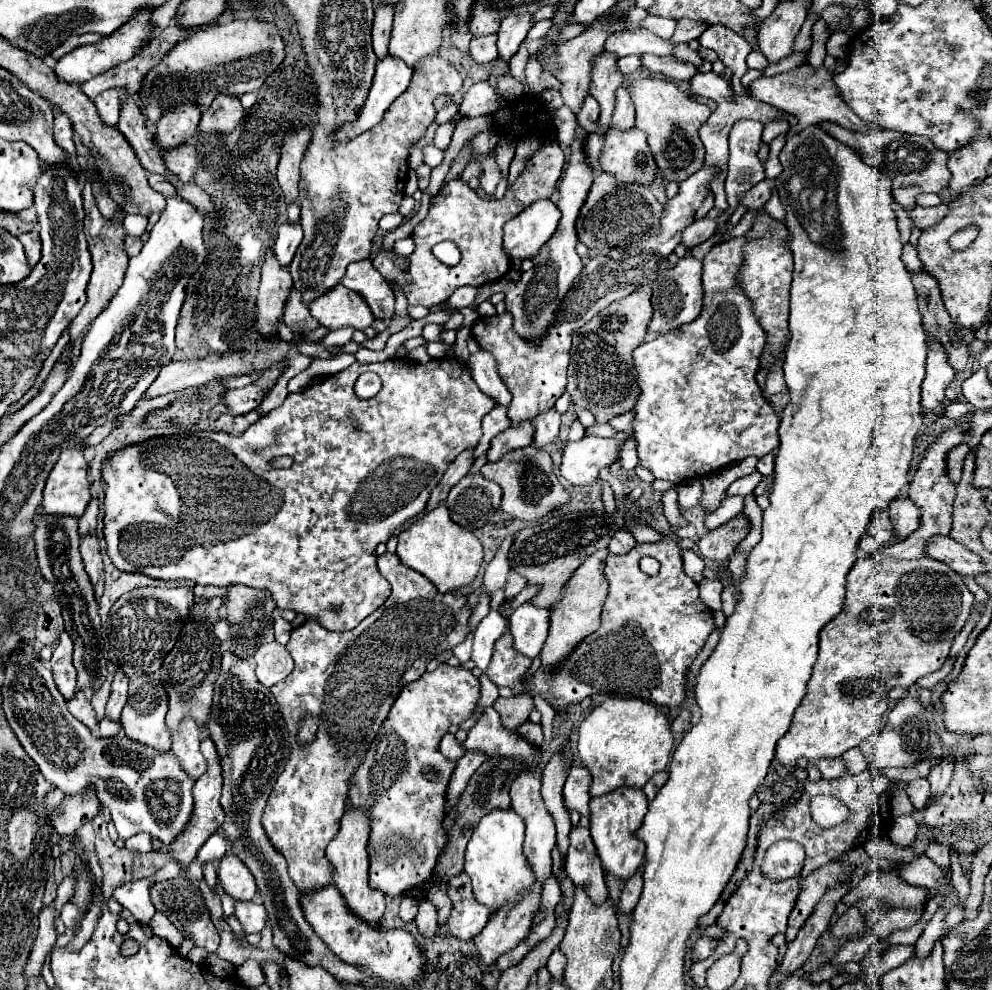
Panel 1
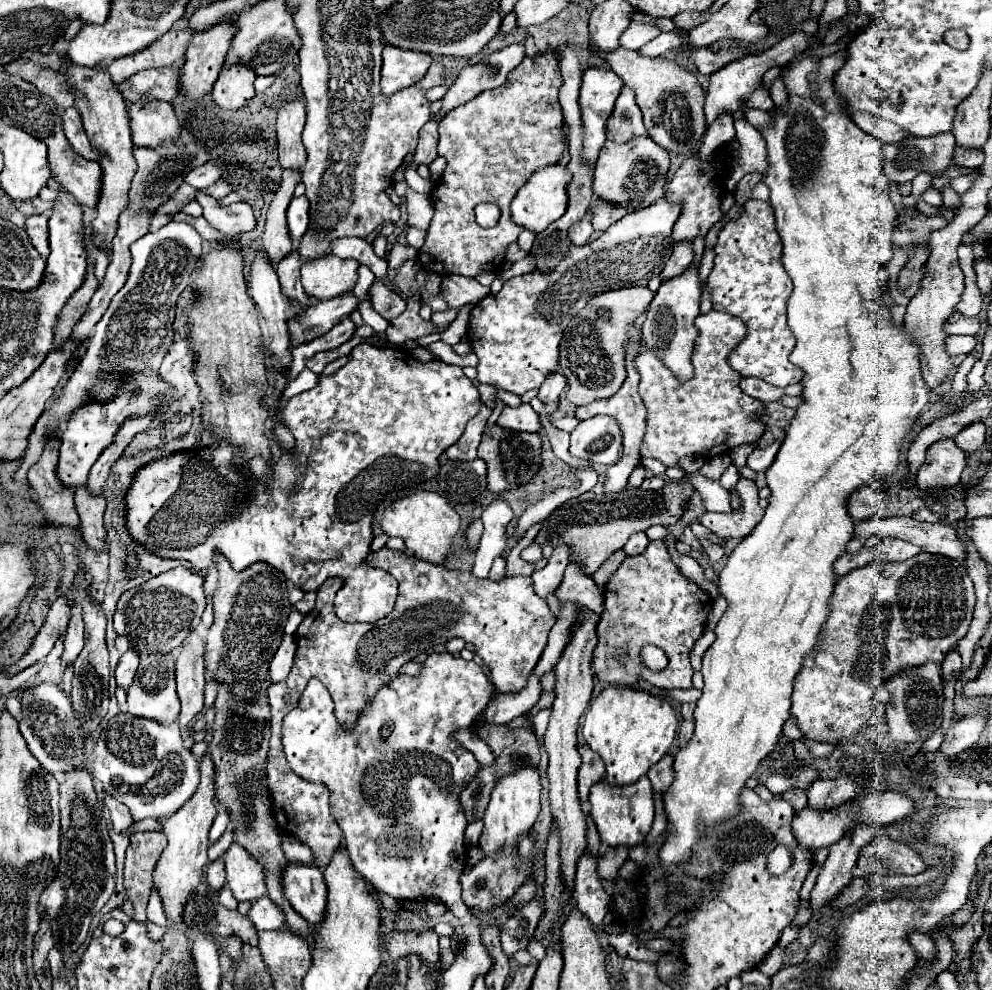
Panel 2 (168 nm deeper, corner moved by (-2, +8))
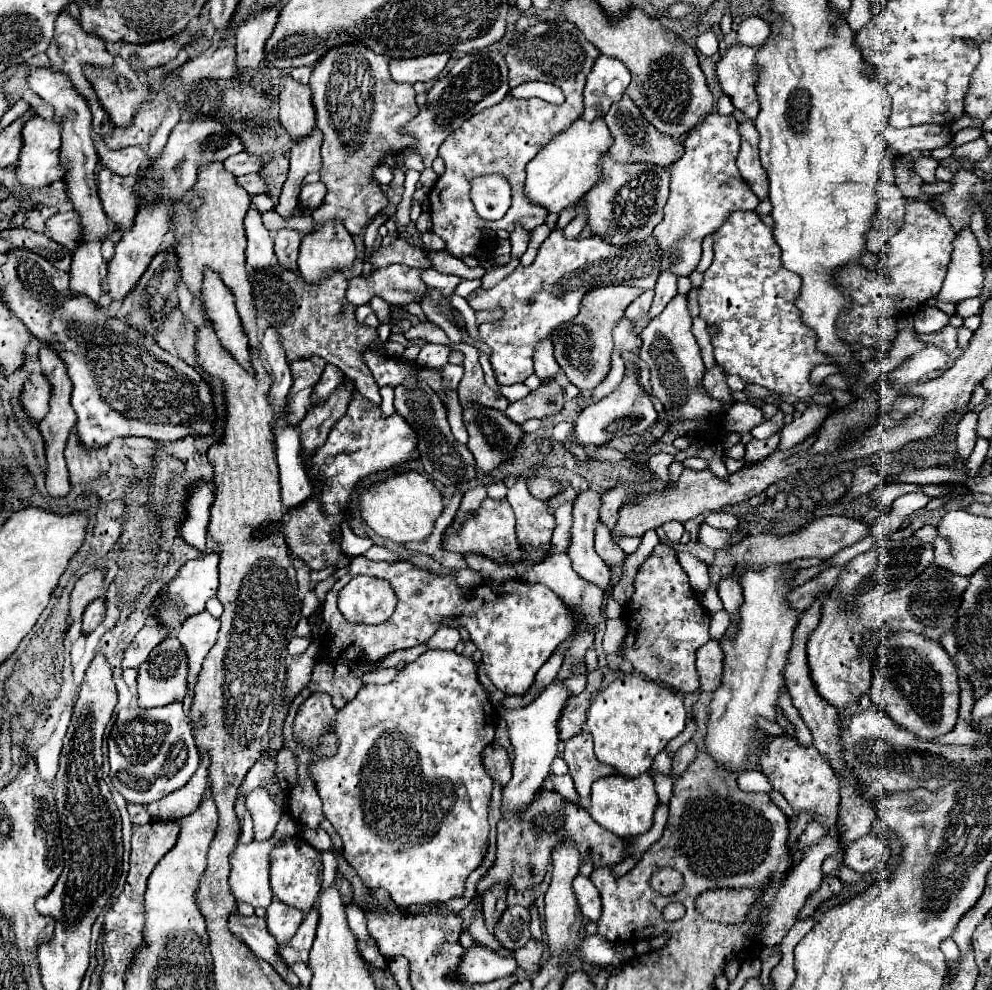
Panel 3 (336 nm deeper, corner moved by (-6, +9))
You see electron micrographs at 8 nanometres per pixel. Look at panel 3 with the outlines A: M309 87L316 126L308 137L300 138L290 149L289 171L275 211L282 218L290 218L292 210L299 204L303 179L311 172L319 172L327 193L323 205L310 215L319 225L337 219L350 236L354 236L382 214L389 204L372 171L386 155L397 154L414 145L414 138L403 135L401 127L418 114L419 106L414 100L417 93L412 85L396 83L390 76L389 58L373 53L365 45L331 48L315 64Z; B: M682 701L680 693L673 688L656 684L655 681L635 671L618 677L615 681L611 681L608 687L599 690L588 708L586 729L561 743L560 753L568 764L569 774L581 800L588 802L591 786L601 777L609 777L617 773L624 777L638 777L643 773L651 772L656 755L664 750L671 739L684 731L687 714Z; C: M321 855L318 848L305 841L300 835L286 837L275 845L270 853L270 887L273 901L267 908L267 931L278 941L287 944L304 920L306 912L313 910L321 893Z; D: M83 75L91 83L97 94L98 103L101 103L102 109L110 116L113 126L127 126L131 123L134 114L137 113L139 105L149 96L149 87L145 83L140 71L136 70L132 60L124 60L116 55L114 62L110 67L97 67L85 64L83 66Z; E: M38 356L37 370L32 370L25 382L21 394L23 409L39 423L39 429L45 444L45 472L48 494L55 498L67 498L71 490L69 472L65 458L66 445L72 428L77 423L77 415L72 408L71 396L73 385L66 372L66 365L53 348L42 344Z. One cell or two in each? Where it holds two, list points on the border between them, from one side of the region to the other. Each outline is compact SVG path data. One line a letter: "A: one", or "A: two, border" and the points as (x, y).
A: two, border (317, 125), (317, 128), (322, 133), (320, 147), (321, 168), (319, 171)
B: two, border (586, 729), (592, 739), (592, 748), (595, 756), (601, 762), (610, 764), (618, 772)
C: two, border (273, 898), (281, 900), (304, 914)
D: one
E: two, border (36, 370), (45, 377), (50, 385), (48, 408), (39, 422)

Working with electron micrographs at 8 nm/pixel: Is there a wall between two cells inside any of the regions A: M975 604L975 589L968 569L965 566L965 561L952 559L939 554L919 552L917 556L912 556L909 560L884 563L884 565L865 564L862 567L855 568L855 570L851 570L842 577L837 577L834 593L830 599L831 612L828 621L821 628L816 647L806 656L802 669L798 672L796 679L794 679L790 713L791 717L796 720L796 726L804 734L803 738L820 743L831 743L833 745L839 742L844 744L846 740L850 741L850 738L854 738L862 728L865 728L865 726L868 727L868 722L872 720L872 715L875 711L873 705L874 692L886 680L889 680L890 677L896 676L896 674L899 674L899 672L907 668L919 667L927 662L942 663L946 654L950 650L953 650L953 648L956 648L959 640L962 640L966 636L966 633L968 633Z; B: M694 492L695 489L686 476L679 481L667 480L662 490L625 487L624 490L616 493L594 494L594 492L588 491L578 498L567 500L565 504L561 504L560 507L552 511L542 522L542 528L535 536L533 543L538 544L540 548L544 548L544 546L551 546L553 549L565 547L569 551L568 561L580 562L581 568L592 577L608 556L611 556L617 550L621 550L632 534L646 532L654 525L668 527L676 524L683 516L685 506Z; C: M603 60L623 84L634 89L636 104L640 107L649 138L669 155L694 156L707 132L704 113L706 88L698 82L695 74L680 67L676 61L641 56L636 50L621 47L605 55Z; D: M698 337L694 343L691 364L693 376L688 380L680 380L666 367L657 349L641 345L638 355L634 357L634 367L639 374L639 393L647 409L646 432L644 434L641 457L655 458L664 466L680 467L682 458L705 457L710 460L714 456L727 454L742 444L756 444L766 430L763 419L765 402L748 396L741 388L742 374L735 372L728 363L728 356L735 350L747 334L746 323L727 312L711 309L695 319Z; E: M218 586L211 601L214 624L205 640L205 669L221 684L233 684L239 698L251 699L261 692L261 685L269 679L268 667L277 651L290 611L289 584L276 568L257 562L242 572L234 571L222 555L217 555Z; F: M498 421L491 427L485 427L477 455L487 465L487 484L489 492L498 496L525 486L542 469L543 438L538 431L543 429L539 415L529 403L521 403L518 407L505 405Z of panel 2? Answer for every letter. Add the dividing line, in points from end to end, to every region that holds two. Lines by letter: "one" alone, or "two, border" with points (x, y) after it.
A: one
B: one
C: one
D: one
E: one
F: two, border (496, 425), (507, 429), (537, 433)

